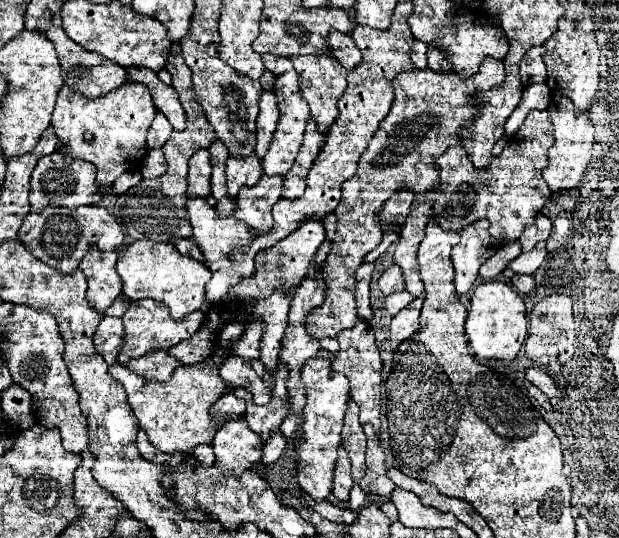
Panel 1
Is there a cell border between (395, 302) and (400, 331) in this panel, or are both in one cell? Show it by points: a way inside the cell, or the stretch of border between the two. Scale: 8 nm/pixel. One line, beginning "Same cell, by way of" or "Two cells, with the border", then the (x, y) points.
Two cells, with the border (392, 317), (396, 316), (403, 308), (406, 308), (414, 300), (414, 297)

